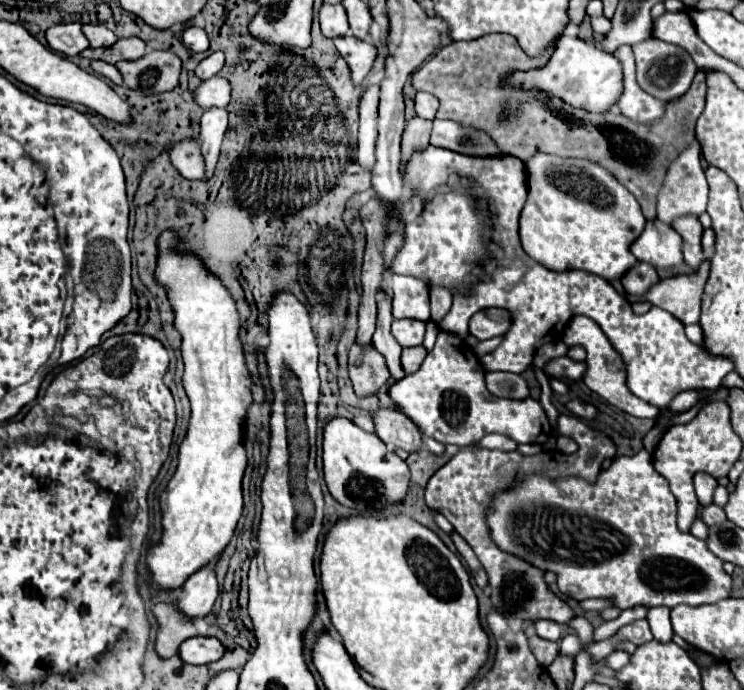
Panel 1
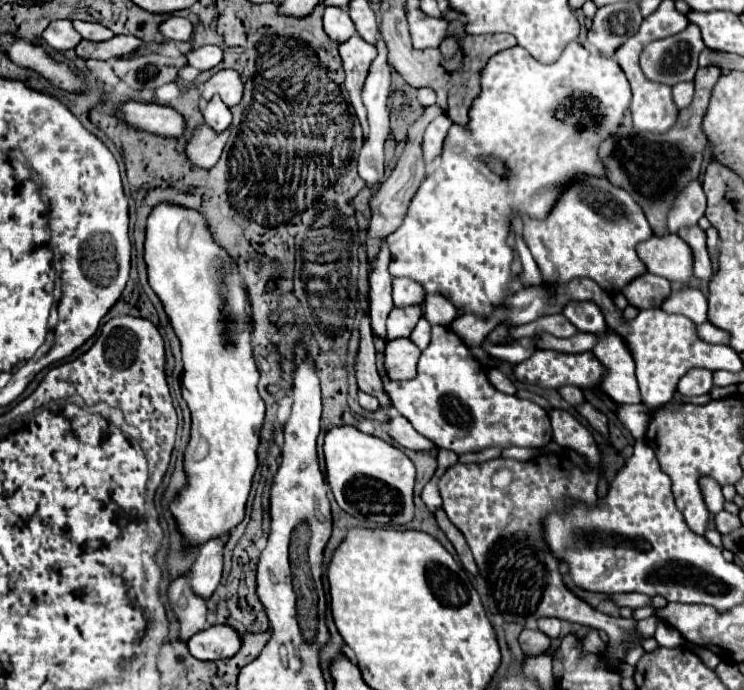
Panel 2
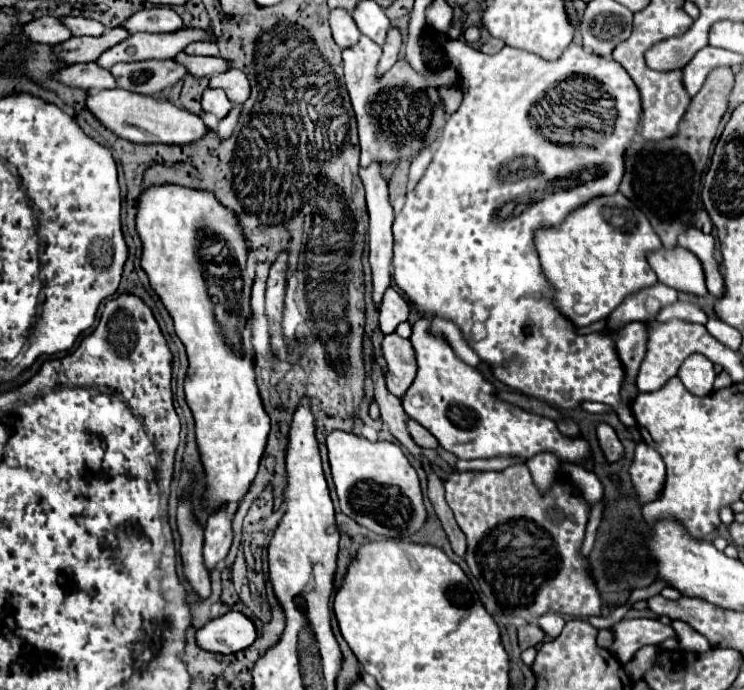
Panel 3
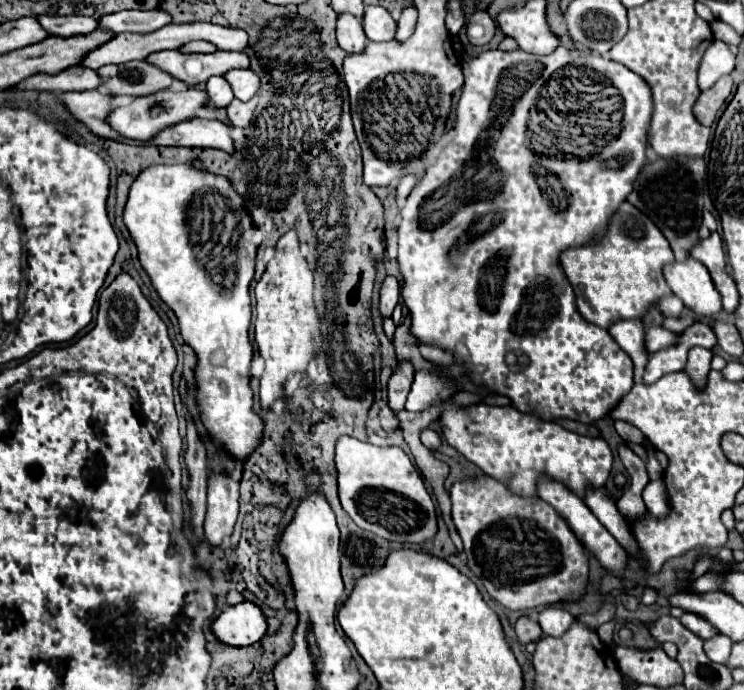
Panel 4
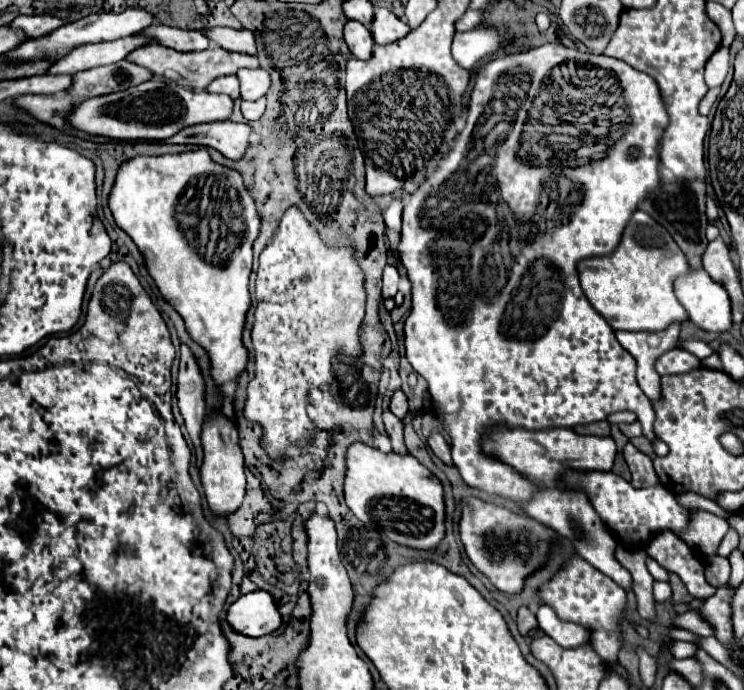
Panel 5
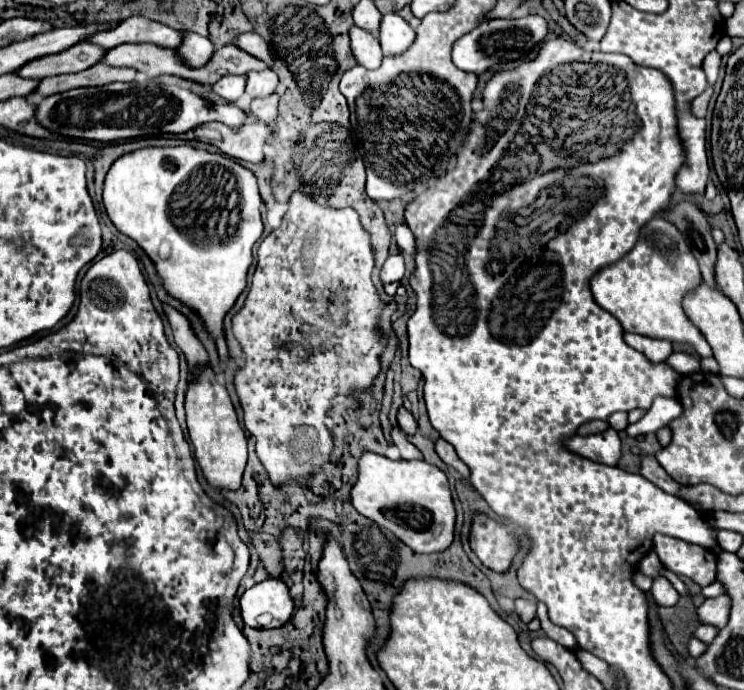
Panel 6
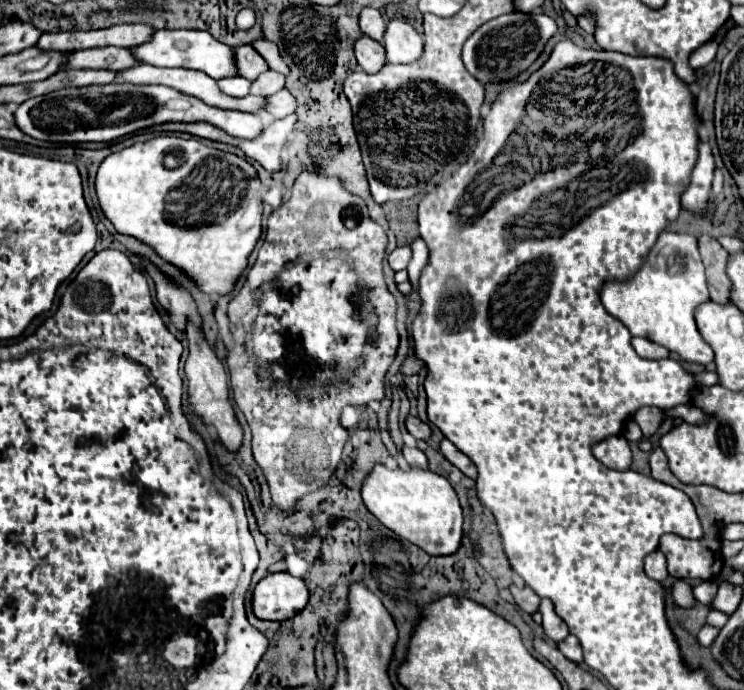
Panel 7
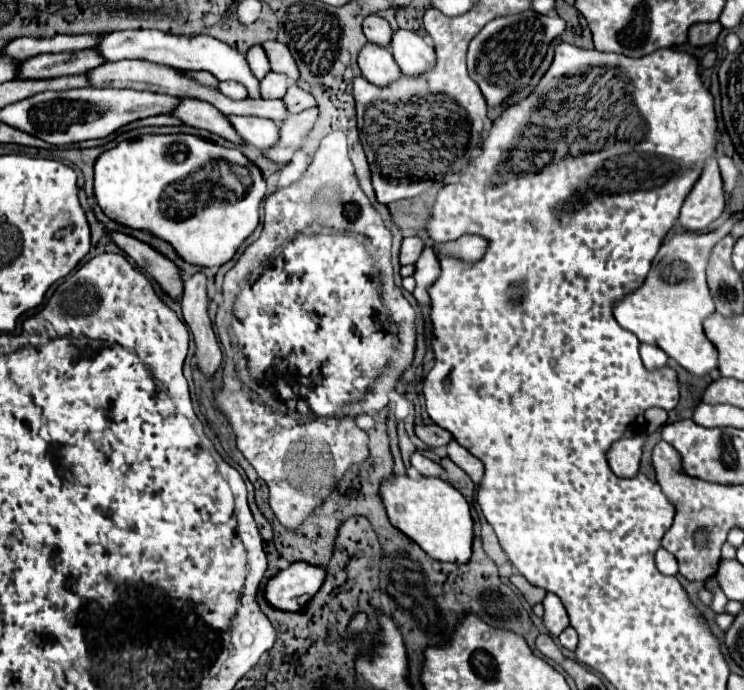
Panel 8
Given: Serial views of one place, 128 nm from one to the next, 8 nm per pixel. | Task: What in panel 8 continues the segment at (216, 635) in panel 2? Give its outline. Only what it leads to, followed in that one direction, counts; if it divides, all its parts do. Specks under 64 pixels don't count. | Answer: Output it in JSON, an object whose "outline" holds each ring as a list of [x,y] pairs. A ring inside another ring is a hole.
{"outline":[[[294,562],[286,570],[280,570],[266,584],[266,600],[280,610],[298,612],[324,584],[324,568],[314,568],[314,564]]]}

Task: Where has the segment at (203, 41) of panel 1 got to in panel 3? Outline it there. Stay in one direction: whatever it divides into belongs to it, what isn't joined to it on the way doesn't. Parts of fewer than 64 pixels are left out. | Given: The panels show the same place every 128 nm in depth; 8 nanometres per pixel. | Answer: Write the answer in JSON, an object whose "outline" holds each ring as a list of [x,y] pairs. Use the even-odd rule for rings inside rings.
{"outline":[[[154,6],[154,8],[144,8],[130,18],[122,22],[122,28],[126,28],[130,34],[134,32],[174,32],[180,30],[182,18],[168,6]]]}

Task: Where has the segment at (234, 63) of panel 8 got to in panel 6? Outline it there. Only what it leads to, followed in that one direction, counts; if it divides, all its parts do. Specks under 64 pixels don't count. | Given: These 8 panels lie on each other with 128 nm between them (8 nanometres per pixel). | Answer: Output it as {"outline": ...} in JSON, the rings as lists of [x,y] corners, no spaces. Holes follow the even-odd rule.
{"outline":[[[182,32],[182,36],[184,44],[176,48],[176,56],[182,64],[188,64],[190,68],[202,68],[208,64],[208,60],[212,60],[216,48],[206,36],[200,36],[196,32]]]}

